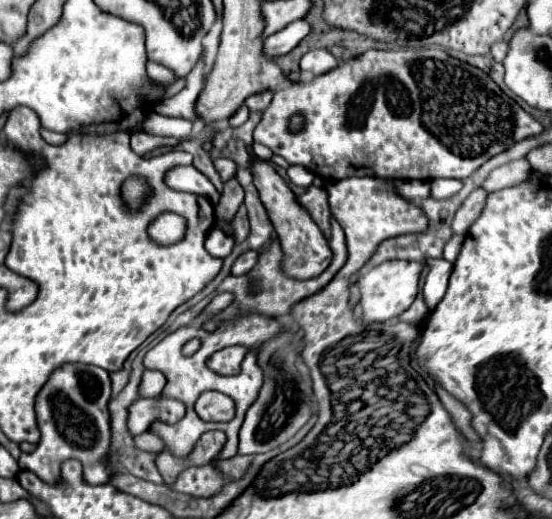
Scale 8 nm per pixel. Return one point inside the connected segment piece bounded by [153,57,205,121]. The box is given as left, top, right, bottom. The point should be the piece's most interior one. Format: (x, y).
(183, 104)

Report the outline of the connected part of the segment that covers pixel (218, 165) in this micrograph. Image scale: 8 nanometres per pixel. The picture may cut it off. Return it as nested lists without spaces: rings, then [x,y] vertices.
[[[217,159],[217,161],[213,161],[213,165],[219,171],[223,181],[229,181],[229,179],[235,177],[235,171],[237,171],[237,163],[235,161],[231,161],[231,159]]]

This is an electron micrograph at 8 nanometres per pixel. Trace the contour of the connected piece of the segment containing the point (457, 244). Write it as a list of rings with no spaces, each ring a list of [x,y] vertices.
[[[454,234],[444,247],[443,258],[454,263],[460,252],[464,238],[464,236]]]

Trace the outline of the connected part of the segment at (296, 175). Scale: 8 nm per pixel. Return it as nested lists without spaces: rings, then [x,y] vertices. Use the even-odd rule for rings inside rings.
[[[291,165],[287,169],[287,175],[289,175],[289,181],[299,185],[299,187],[309,187],[313,181],[313,173],[301,165]]]

